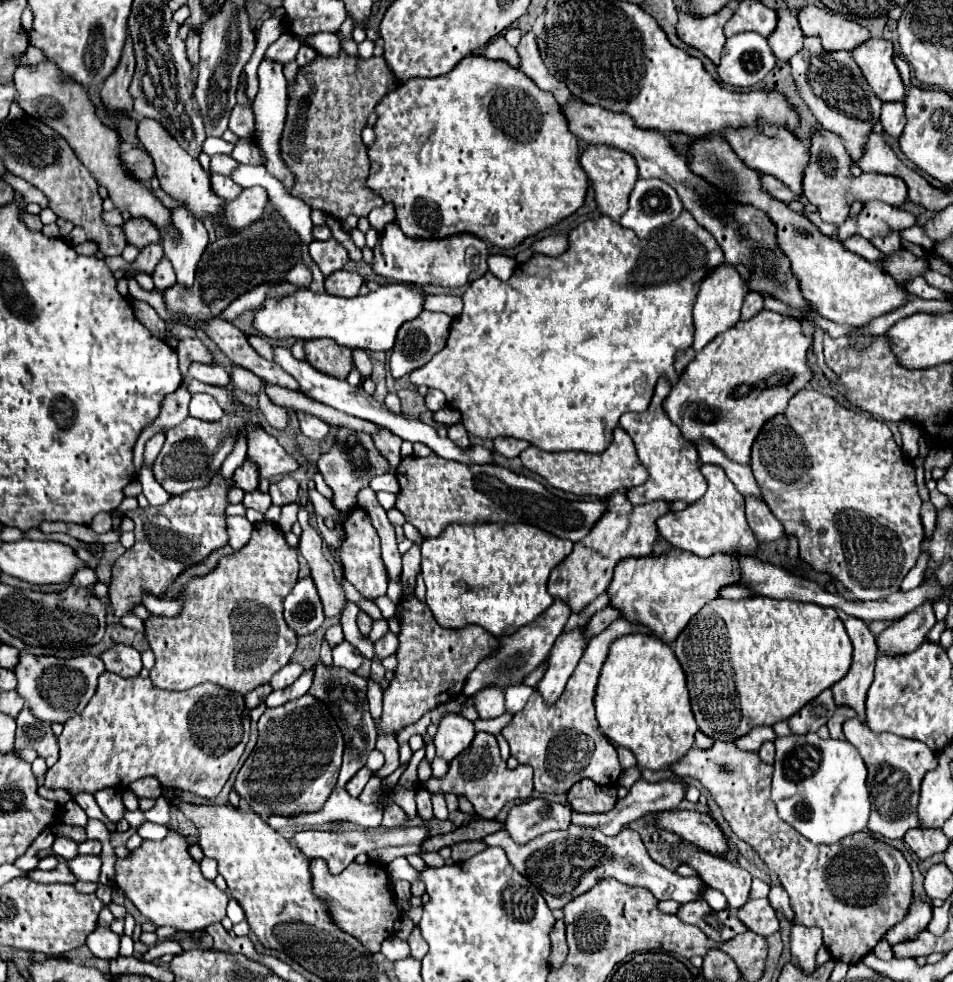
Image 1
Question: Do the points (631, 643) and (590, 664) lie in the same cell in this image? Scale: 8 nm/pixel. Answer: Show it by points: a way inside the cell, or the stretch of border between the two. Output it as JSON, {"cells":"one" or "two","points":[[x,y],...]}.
{"cells":"two","points":[[597,719],[594,708],[594,696],[598,678],[600,677],[600,670],[604,665],[606,656],[608,656],[612,640],[626,634],[653,634]]}

